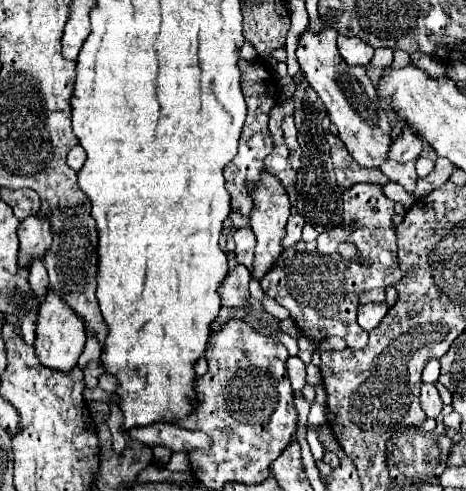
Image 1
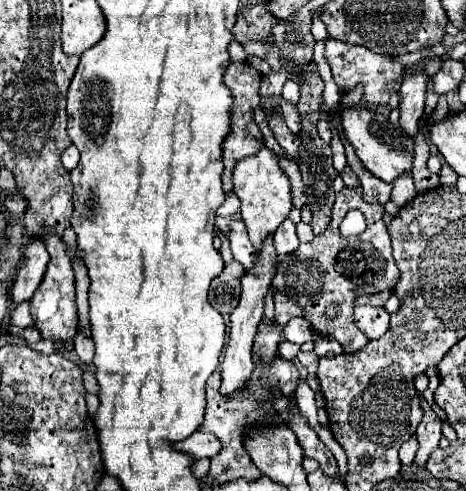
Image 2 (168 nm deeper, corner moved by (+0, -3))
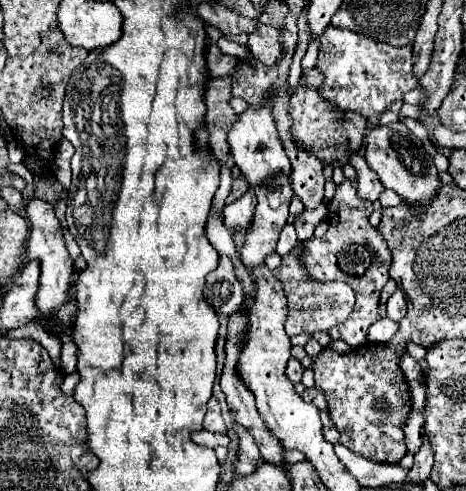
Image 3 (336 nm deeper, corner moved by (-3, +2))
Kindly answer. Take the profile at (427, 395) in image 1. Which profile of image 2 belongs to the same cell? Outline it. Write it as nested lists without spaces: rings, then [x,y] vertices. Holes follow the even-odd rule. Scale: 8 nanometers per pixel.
[[[425,399],[421,401],[421,407],[423,407],[425,417],[415,431],[415,437],[419,441],[419,449],[417,449],[413,465],[417,465],[417,467],[423,467],[427,463],[429,453],[433,449],[437,449],[439,441],[441,441],[441,419],[435,415],[435,411],[431,409],[431,405]]]

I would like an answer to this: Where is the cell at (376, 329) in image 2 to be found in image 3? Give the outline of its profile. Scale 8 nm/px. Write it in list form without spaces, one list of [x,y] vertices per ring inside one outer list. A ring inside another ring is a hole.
[[[380,318],[368,330],[368,342],[390,342],[392,336],[396,334],[396,330],[398,330],[396,322],[392,322],[390,318]]]

